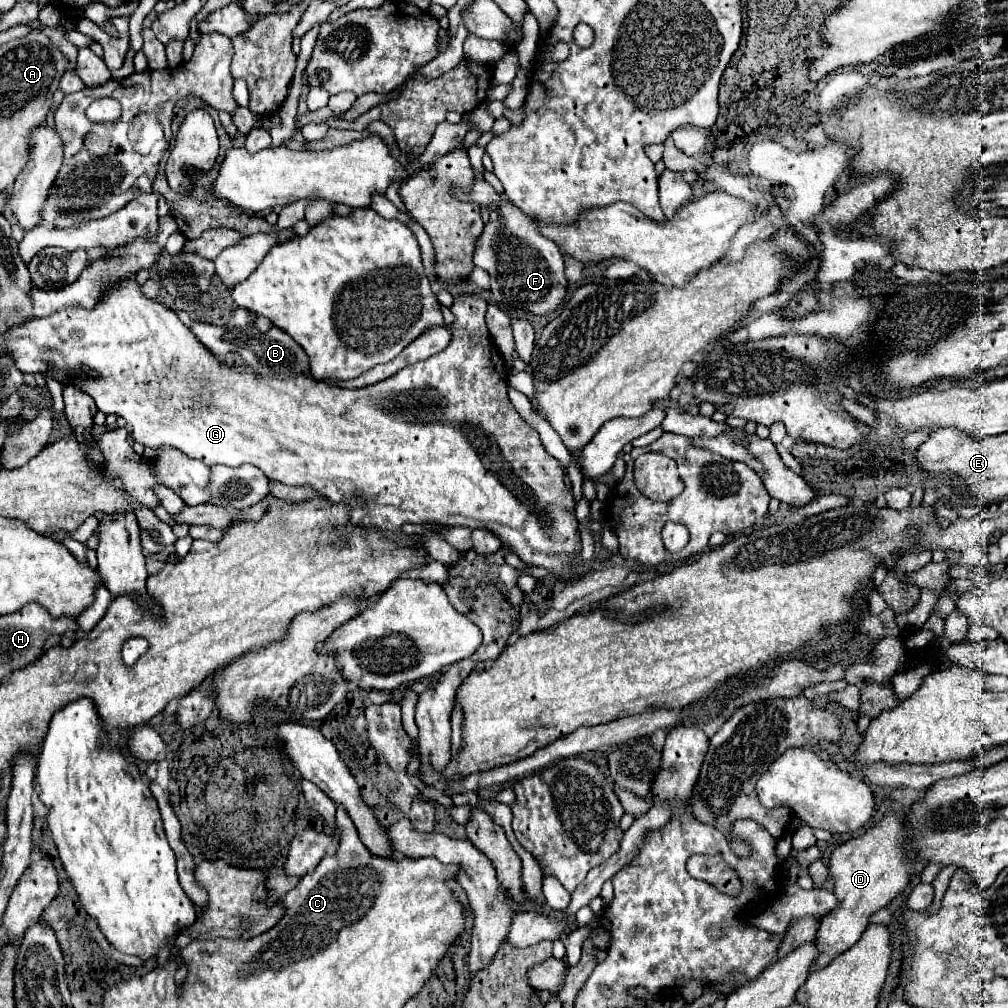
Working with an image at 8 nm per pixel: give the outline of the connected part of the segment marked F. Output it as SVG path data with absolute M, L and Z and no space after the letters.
M504 204L496 220L490 220L478 238L474 264L490 274L494 300L506 308L518 308L534 316L554 312L566 298L568 280L564 274L564 256L560 248L536 232L536 222L514 204Z

